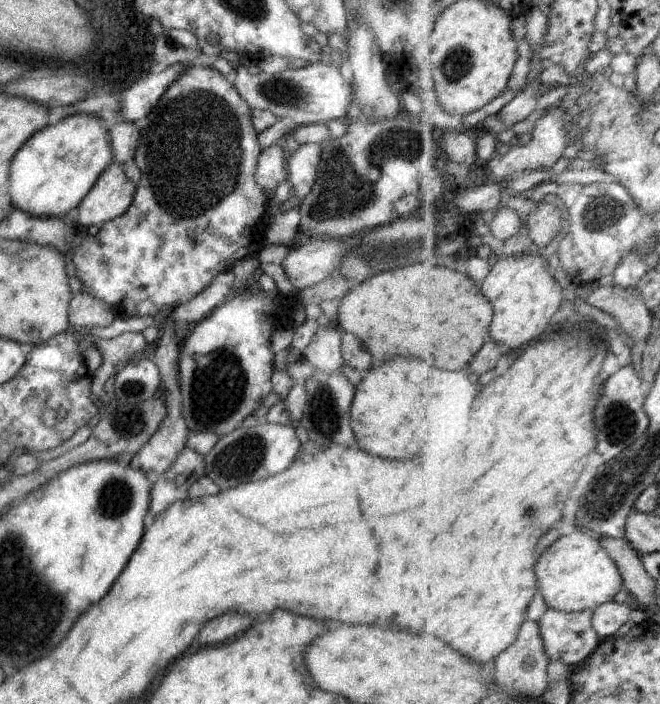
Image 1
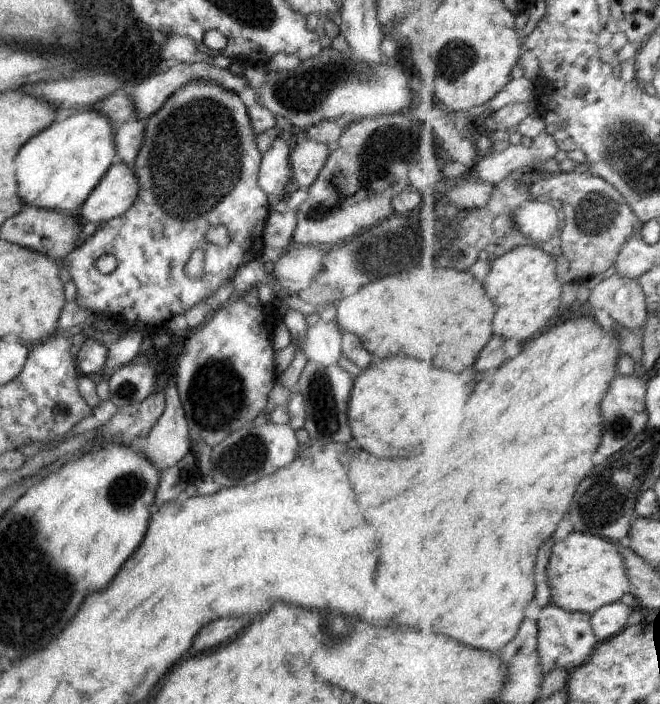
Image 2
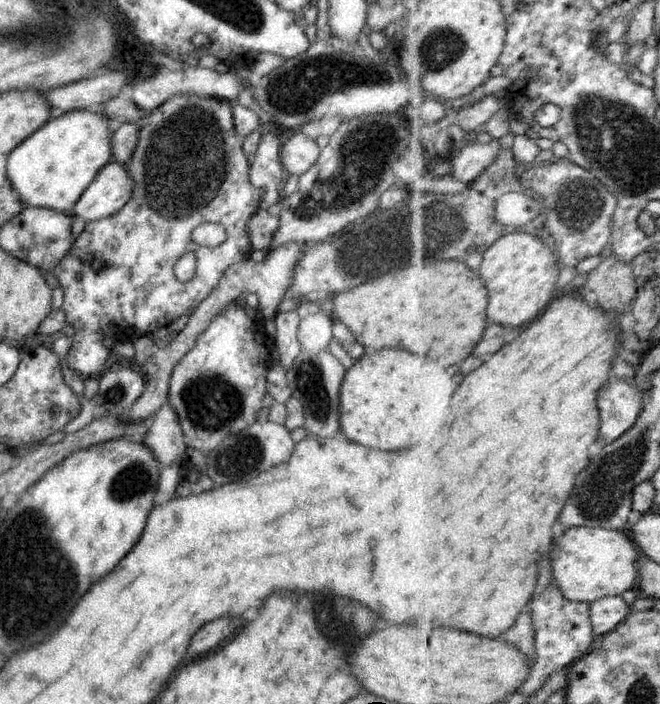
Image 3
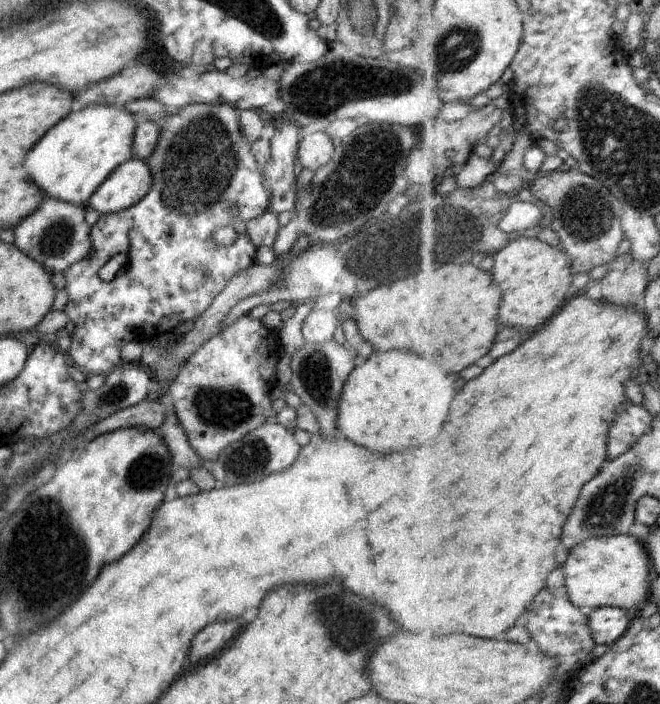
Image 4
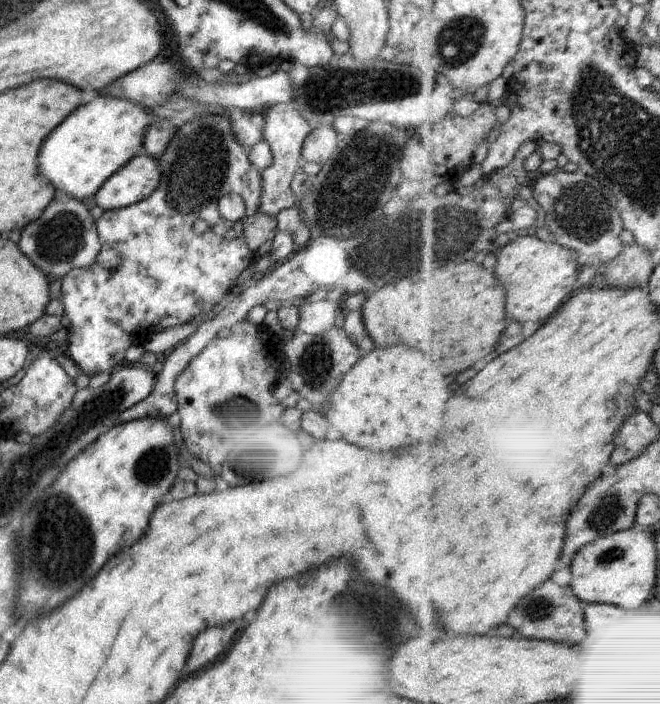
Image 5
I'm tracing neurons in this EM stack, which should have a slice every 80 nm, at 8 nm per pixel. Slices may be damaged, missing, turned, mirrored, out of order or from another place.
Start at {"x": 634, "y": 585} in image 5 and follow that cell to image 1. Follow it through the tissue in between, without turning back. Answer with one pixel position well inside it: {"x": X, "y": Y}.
{"x": 576, "y": 574}

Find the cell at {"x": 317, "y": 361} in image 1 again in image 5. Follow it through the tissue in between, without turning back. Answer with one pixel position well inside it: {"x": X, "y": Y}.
{"x": 314, "y": 317}

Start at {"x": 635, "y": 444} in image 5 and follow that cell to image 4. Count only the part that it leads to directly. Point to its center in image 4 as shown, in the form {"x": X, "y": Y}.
{"x": 634, "y": 422}

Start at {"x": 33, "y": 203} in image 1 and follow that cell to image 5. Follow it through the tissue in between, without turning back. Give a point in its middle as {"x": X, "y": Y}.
{"x": 96, "y": 140}

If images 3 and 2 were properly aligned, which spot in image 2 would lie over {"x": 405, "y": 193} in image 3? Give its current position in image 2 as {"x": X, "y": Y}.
{"x": 416, "y": 198}

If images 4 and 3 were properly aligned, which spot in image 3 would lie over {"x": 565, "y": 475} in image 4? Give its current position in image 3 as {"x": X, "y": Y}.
{"x": 560, "y": 466}

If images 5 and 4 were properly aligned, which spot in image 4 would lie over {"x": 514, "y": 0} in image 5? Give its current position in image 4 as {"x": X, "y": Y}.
{"x": 514, "y": 0}

